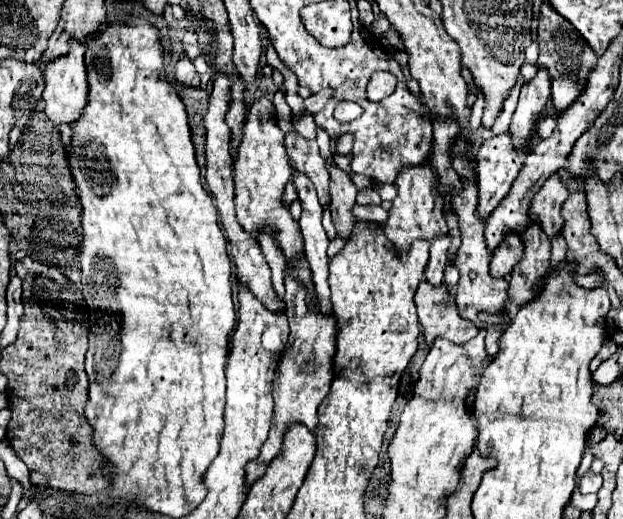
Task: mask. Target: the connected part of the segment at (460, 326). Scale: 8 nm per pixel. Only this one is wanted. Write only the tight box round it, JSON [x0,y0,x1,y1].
[414,283,478,347]

